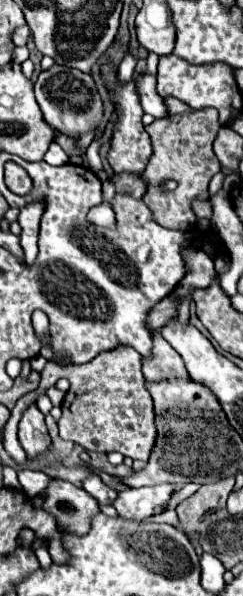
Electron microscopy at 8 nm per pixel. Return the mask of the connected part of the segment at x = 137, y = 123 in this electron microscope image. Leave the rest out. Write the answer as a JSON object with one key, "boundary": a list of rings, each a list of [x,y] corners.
{"boundary":[[[108,65],[102,67],[102,75],[106,79],[108,89],[114,95],[114,103],[120,107],[120,119],[118,119],[114,135],[112,135],[112,147],[110,147],[110,153],[108,153],[108,163],[114,169],[114,173],[136,173],[136,175],[142,175],[144,163],[148,163],[148,159],[152,155],[152,145],[150,145],[150,137],[148,137],[148,133],[144,131],[144,125],[142,125],[144,111],[140,107],[136,91],[134,91],[134,83],[130,81],[126,85],[120,85],[118,79],[116,79],[116,71],[112,67],[108,67]]]}

